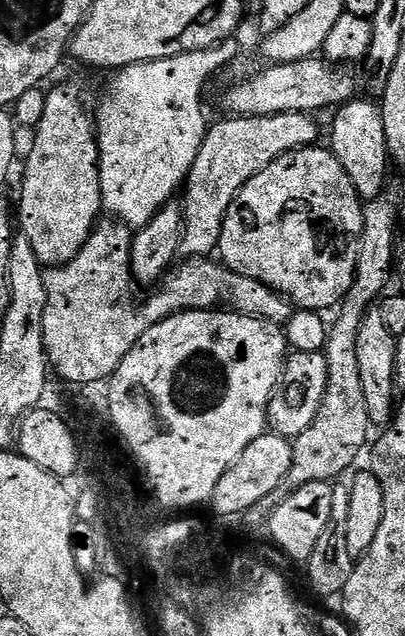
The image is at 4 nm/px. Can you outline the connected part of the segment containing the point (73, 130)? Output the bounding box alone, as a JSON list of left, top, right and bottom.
[19,86,103,268]

